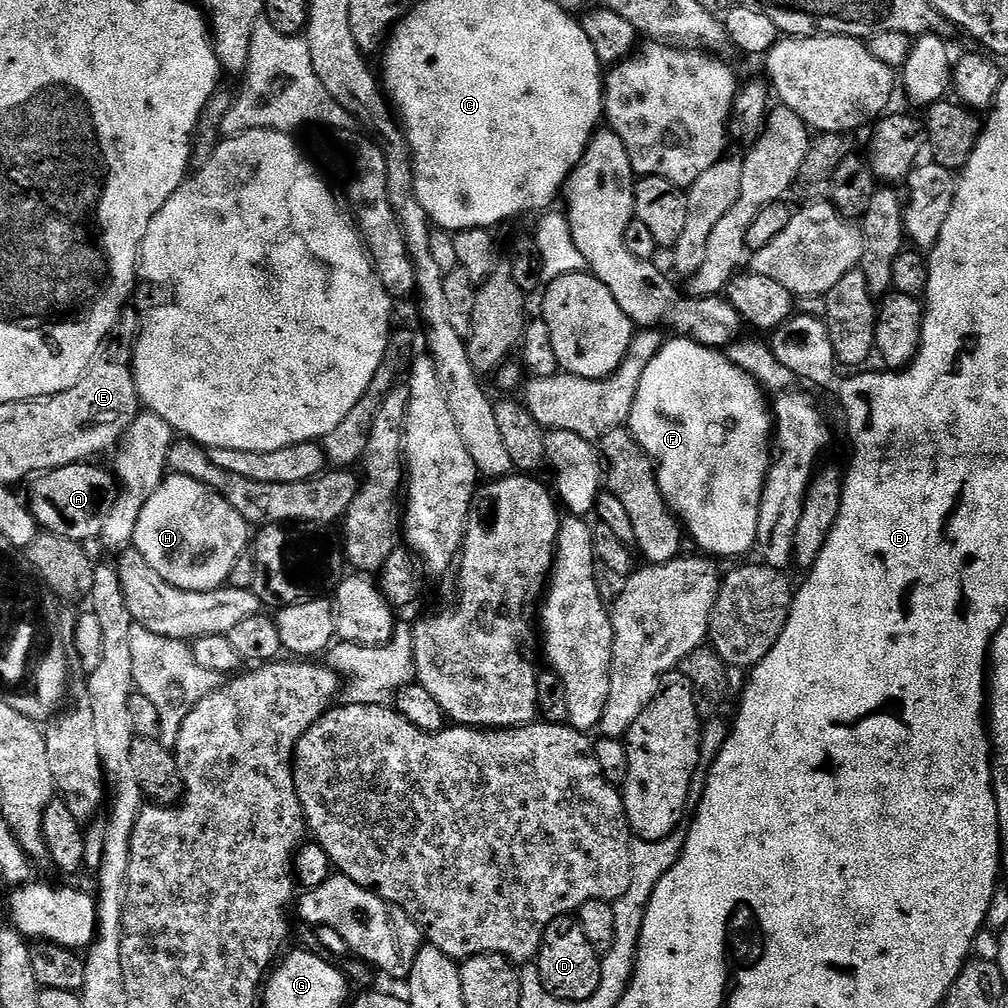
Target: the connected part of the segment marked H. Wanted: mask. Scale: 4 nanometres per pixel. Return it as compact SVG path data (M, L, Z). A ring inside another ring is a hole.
M190 474L184 476L169 475L150 494L150 502L142 510L138 517L138 530L134 530L134 546L170 582L175 588L181 588L187 592L212 592L215 588L225 587L236 568L236 563L245 556L250 548L250 525L247 520L230 506L230 502L222 494L212 489L210 484L203 484L194 479Z

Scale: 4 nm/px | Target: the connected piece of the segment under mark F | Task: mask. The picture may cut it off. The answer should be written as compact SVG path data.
M672 338L672 341L661 343L658 354L646 366L646 374L642 374L642 382L638 382L638 398L634 398L633 409L630 410L626 427L638 442L638 446L656 466L656 481L668 507L676 514L677 520L686 529L687 535L697 544L701 553L709 557L744 556L756 548L758 534L758 510L764 493L764 483L768 480L768 469L772 467L774 451L774 416L770 404L764 401L765 389L750 374L743 372L734 362L727 359L723 351L702 346L696 340Z

